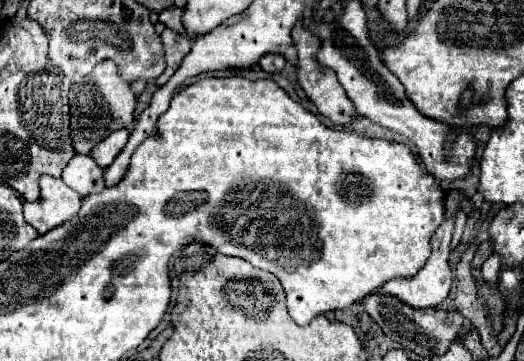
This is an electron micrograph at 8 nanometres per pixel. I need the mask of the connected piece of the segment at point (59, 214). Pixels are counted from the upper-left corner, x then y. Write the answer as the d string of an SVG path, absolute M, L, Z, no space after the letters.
M42 175L42 195L34 203L24 203L24 219L38 231L48 233L60 223L72 219L80 209L80 195L70 189L62 179Z

